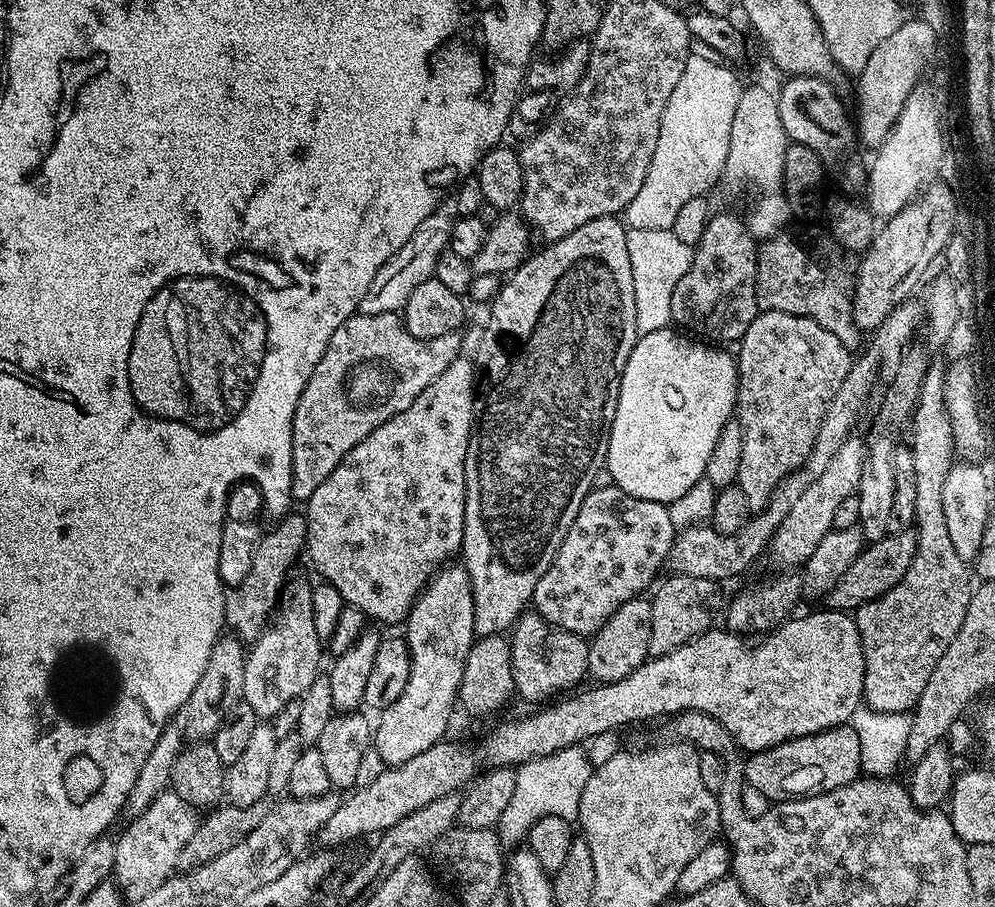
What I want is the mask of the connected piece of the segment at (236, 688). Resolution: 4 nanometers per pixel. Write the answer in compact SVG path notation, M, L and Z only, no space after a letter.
M224 634L217 639L214 650L210 650L210 662L206 662L206 670L202 670L202 678L198 678L194 694L190 694L182 709L184 734L189 741L211 741L218 726L222 726L228 711L243 701L245 655L246 644L239 636Z

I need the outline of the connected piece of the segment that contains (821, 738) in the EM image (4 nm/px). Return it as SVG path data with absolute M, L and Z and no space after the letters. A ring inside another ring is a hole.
M846 723L751 753L743 761L742 776L748 779L745 780L747 787L762 790L770 802L779 802L785 797L817 796L838 786L846 786L861 775L861 762L858 734L854 734L851 723Z

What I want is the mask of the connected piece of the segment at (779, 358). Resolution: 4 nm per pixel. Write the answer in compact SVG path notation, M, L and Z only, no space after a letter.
M781 312L757 314L738 348L735 415L742 426L742 463L736 483L750 506L759 510L767 506L774 489L808 459L828 403L838 394L854 360L849 348L818 322Z

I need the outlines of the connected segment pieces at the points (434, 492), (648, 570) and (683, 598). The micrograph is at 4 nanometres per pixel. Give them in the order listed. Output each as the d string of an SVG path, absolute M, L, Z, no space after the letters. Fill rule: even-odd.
M457 356L454 362L450 362L450 366L446 366L446 370L442 370L438 378L434 378L434 382L430 382L430 386L426 386L426 390L422 390L422 394L418 394L418 398L414 398L414 402L410 402L406 410L402 410L402 414L394 414L390 422L382 422L378 430L362 438L362 442L358 442L358 446L354 446L354 450L350 450L350 454L346 454L342 462L334 466L334 470L330 470L330 478L326 478L326 482L322 482L322 486L318 486L318 490L314 490L314 494L306 501L306 556L312 559L312 564L320 575L317 577L323 583L334 586L334 590L342 594L345 604L358 606L358 610L362 610L369 621L381 620L384 624L407 621L408 611L412 609L420 593L427 588L428 581L440 571L445 562L455 557L452 556L455 552L457 555L461 551L464 542L464 463L468 453L468 439L472 433L472 401L476 391L475 363L469 357Z
M611 482L605 484L605 488L597 486L590 494L586 494L586 498L582 502L582 510L578 510L578 518L574 518L574 526L570 526L570 530L566 530L566 538L562 538L562 546L558 546L558 554L554 554L554 562L550 562L550 570L546 570L546 574L542 574L542 582L538 582L531 599L535 615L541 616L545 622L553 624L556 628L585 638L595 636L596 631L610 618L610 614L614 614L614 610L618 610L618 606L622 606L622 602L630 602L643 597L653 587L652 579L655 578L656 571L660 567L663 569L667 565L672 543L676 541L678 535L676 523L672 521L668 513L668 505L650 502L646 498L634 498L634 494L626 494L626 490L616 487Z
M672 574L669 577L660 589L657 587L650 596L652 613L650 614L649 657L670 654L670 650L678 650L678 646L686 646L686 642L701 636L713 627L712 611L716 608L717 581L679 574Z

